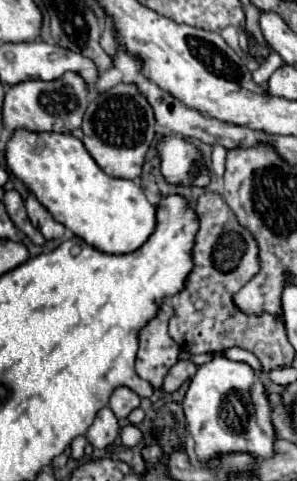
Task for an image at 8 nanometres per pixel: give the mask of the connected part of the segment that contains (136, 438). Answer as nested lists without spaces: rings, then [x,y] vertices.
[[[133,424],[121,428],[120,438],[123,447],[134,447],[144,442],[144,434]]]

